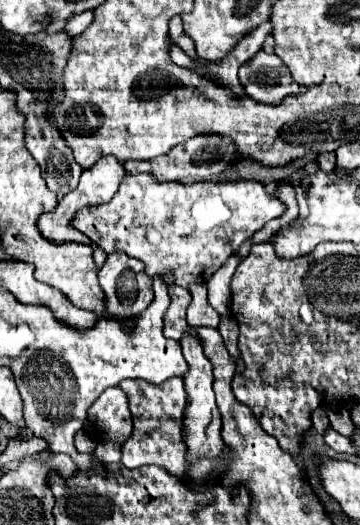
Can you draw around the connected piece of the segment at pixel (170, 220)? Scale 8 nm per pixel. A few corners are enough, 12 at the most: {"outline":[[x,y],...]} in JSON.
{"outline":[[128,174],[74,228],[208,282],[286,204],[258,180]]}

